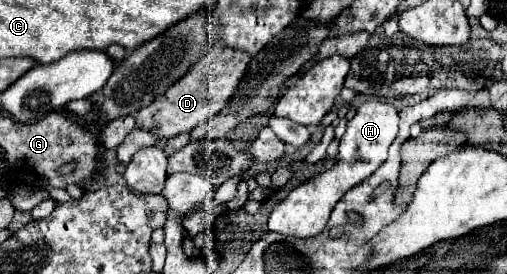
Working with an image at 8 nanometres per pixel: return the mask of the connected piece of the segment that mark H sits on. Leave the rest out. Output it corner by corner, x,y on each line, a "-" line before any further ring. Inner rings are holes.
370,100
364,102
352,120
348,120
346,132
340,140
340,160
326,170
316,174
314,178
306,180
304,184
296,186
270,214
268,218
268,230
288,234
288,236
298,236
298,238
308,238
316,236
324,230
330,212
334,204
356,184
360,184
364,178
368,178
378,166
386,160
388,148
394,142
398,134
398,110
380,100

